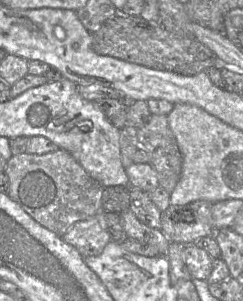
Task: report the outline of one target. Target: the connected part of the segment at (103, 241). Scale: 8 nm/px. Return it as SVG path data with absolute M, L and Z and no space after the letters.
M102 212L75 223L62 237L82 255L99 256L105 246L112 241L111 235L102 221Z

